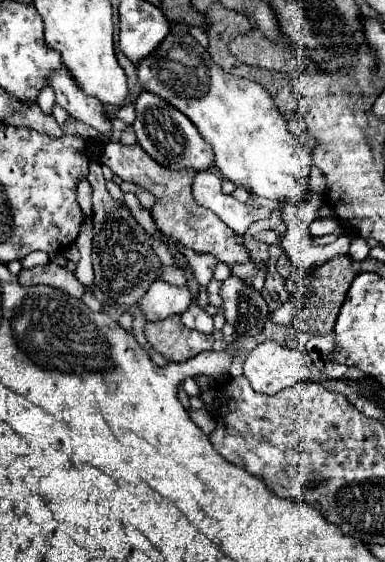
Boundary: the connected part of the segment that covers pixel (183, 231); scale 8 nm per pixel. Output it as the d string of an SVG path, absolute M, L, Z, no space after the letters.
M117 141L105 143L103 153L101 153L101 165L107 165L117 177L127 179L135 185L141 185L143 189L153 193L159 199L151 207L155 225L163 233L173 235L177 241L181 241L187 249L193 249L197 253L211 253L221 263L227 263L227 265L249 261L247 249L235 241L235 231L229 229L215 213L211 213L209 209L195 203L195 199L191 195L191 183L193 183L195 171L171 171L167 167L159 167L137 143L121 145Z

